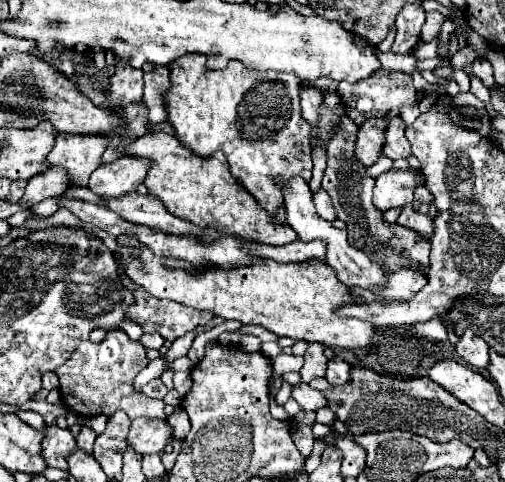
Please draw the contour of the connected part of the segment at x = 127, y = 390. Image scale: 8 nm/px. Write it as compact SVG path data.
M111 329L107 331L105 339L101 343L83 341L73 355L67 359L65 365L57 367L55 373L61 381L61 399L63 403L79 417L93 417L93 415L107 415L111 417L115 411L123 409L131 419L137 417L153 417L153 419L165 419L163 401L149 399L135 391L133 379L135 375L147 367L149 359L145 357L145 347L139 341L133 341L127 337L123 329Z

